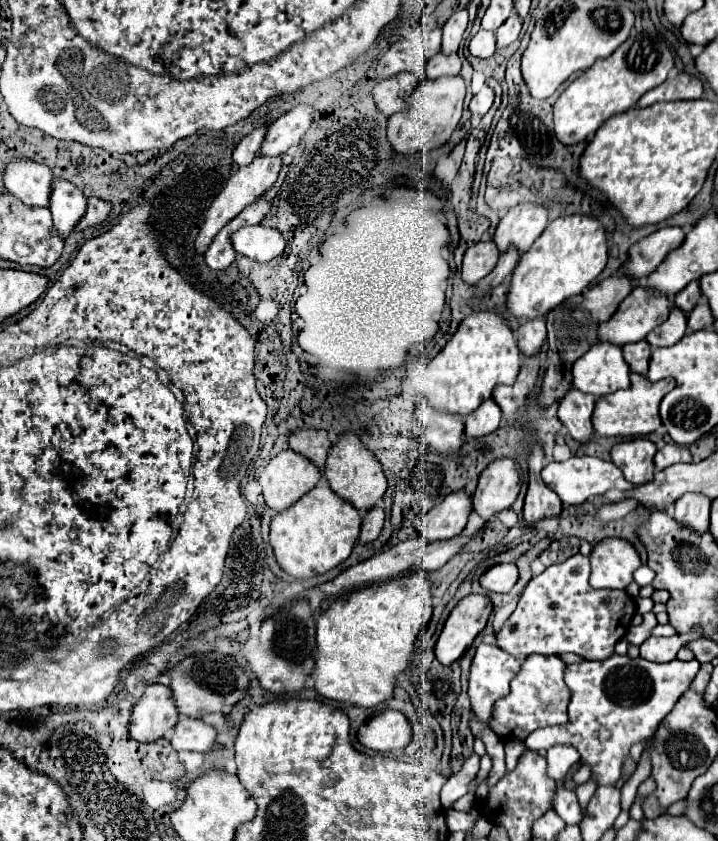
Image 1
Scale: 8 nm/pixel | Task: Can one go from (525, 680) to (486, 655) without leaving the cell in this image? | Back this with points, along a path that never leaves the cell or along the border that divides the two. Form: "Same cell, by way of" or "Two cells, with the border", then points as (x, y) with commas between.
Two cells, with the border (490, 727), (490, 723), (494, 719), (495, 702), (510, 694), (511, 680), (517, 676), (519, 670), (522, 670), (523, 660)

